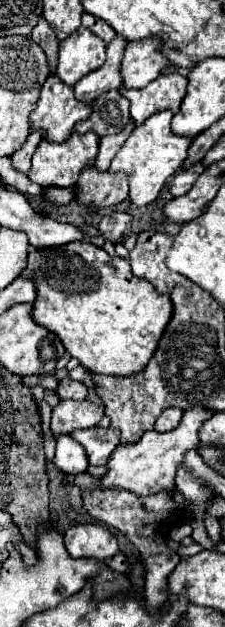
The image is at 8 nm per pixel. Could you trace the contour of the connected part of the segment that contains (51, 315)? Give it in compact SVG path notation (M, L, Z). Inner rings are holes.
M76 241L50 249L30 247L28 267L22 271L22 277L32 279L38 289L38 299L34 301L32 311L34 321L38 325L44 325L46 329L54 329L66 351L92 373L132 377L144 371L172 317L170 297L160 295L150 281L136 277L126 259L110 257L102 247L86 241Z

